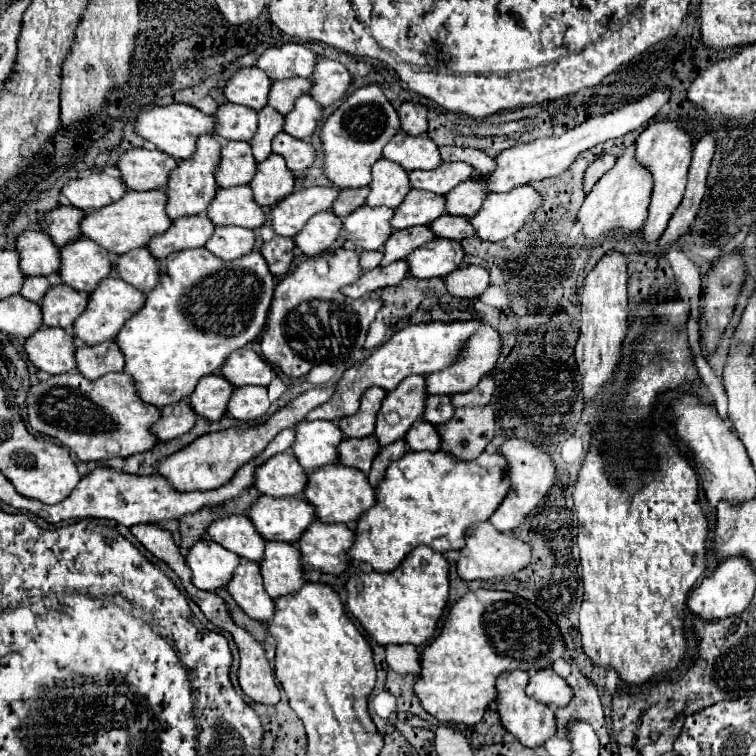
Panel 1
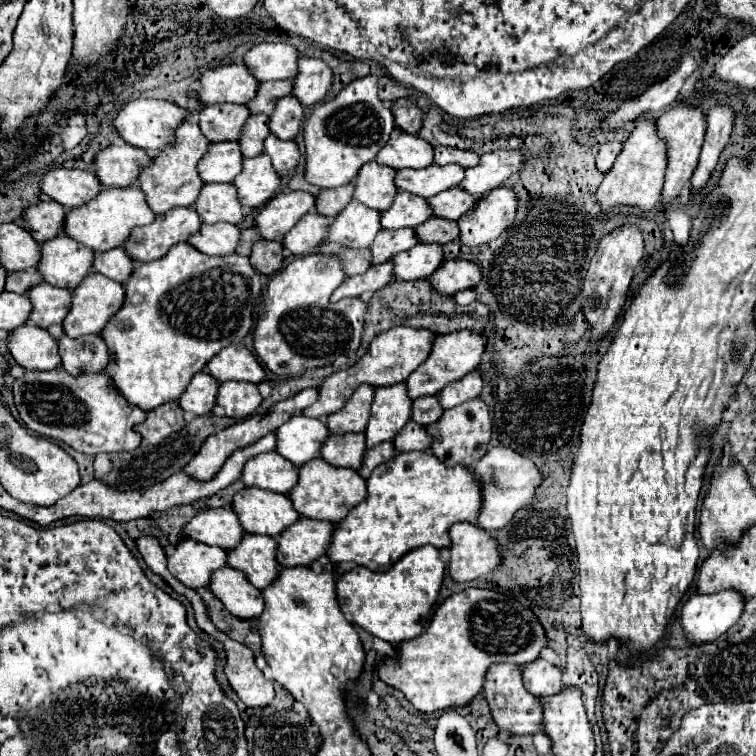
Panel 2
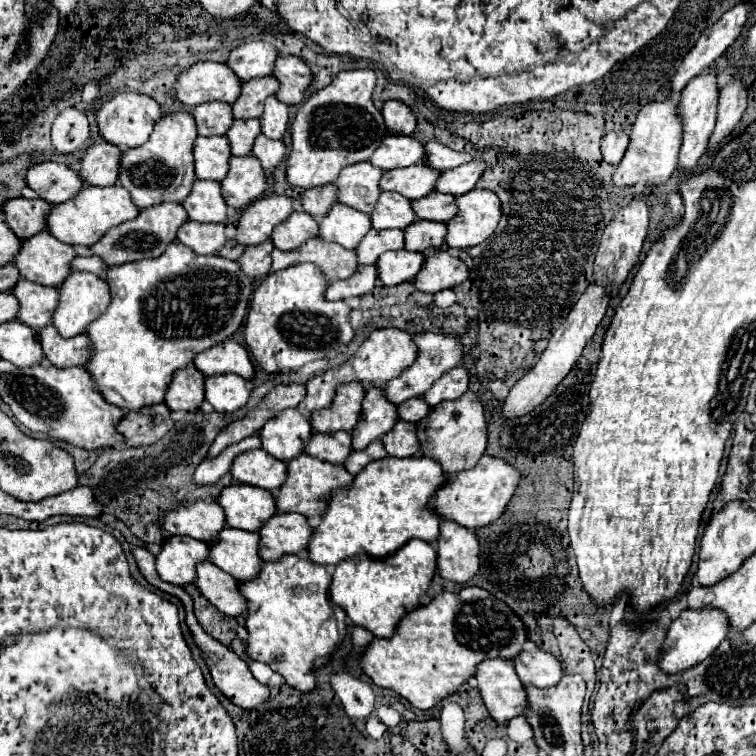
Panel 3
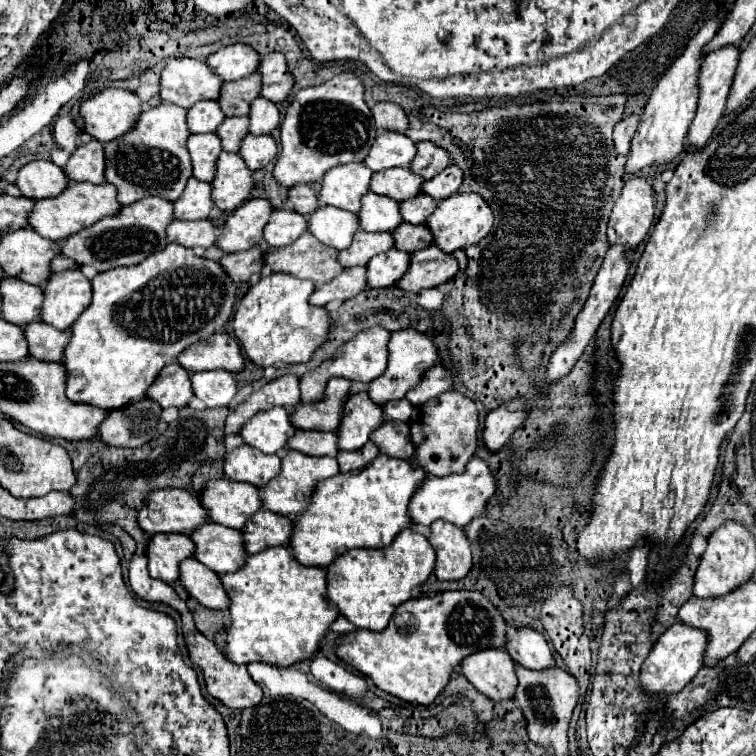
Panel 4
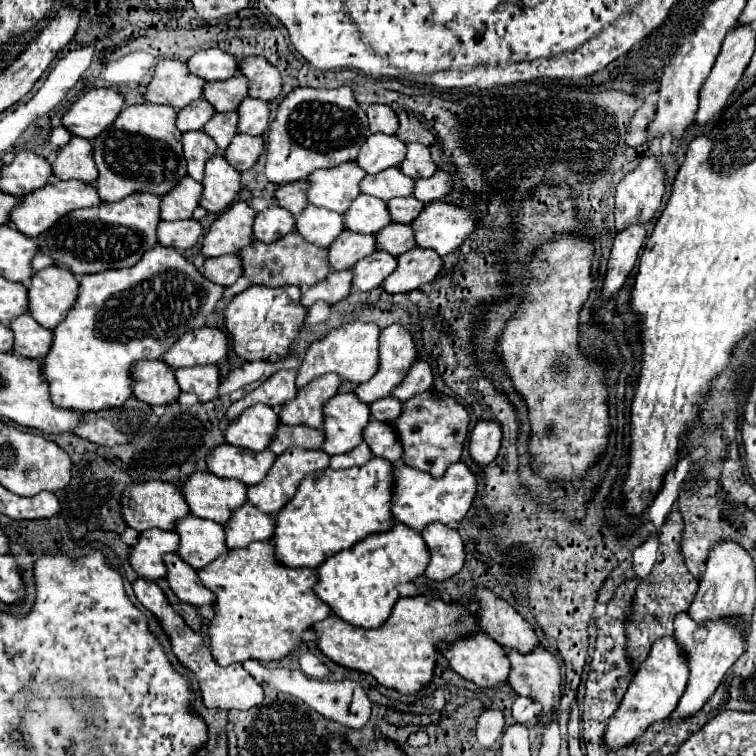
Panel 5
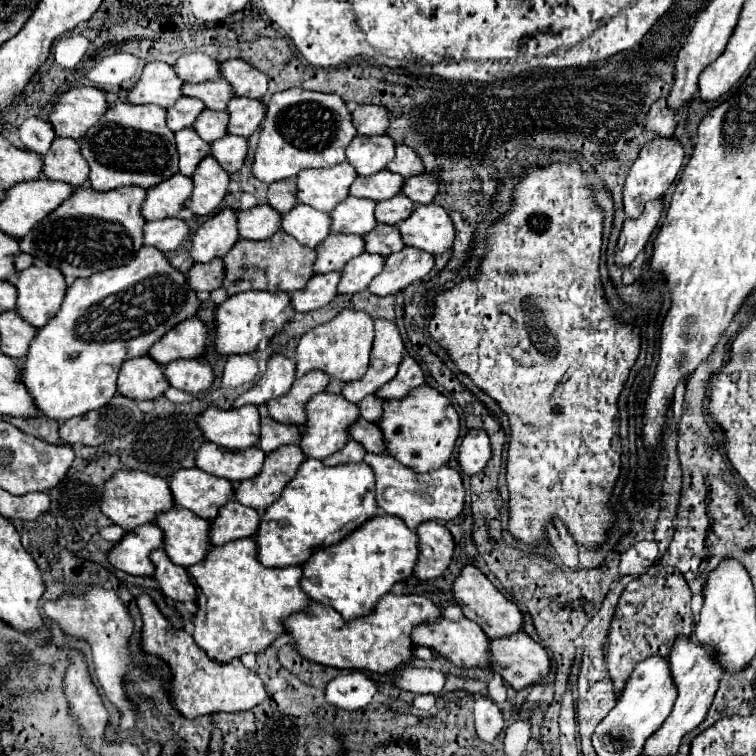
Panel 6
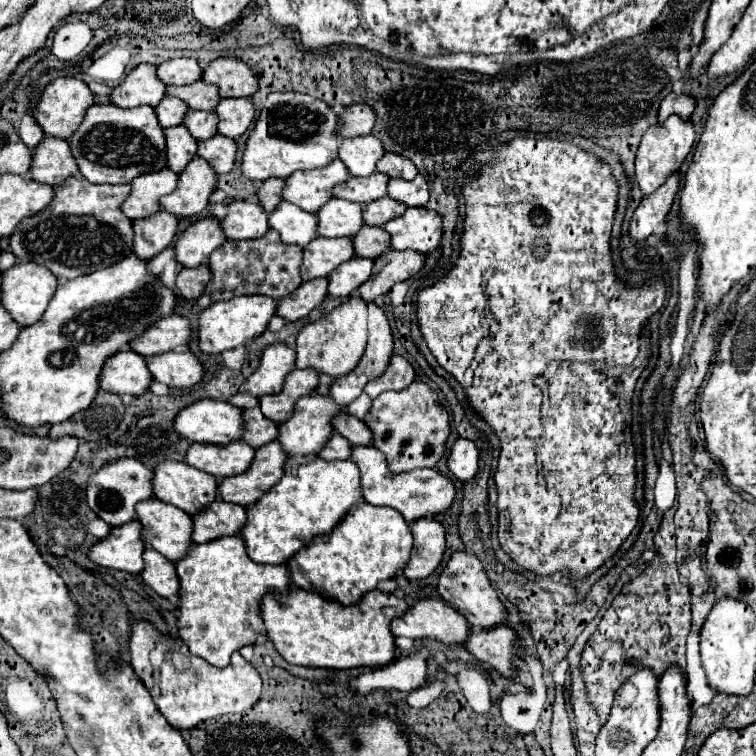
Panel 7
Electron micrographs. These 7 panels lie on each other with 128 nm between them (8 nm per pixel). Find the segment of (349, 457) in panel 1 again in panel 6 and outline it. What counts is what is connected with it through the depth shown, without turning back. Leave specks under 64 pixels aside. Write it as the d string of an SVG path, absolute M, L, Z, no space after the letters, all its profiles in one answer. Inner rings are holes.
M262 416L262 430L260 430L260 448L268 454L284 444L298 444L300 442L300 428L280 424L270 416Z

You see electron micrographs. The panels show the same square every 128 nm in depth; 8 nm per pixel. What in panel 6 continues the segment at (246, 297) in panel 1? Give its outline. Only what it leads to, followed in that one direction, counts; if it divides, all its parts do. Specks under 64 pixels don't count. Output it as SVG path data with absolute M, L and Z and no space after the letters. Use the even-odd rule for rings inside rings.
M144 246L128 264L96 272L88 278L76 278L74 284L66 288L60 310L36 332L28 356L20 360L18 376L32 396L38 412L50 420L64 422L90 410L98 410L118 394L116 376L122 362L134 356L144 356L148 348L164 336L164 332L174 328L174 324L196 316L198 308L200 300L196 292L188 288L186 276L174 270L160 250Z

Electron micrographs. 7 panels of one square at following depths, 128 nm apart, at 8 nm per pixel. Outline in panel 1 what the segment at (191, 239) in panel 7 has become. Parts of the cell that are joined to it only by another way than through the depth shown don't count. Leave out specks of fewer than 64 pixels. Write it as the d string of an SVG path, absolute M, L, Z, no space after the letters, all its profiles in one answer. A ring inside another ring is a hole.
M324 186L302 188L288 194L272 208L272 230L280 236L296 236L314 214L330 210L336 196L336 188Z

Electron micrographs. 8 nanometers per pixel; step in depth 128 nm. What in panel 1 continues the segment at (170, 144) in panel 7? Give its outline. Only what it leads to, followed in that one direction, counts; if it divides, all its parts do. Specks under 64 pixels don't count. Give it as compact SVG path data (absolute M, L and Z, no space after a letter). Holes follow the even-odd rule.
M228 142L220 152L216 184L222 188L248 184L256 174L256 160L248 142Z

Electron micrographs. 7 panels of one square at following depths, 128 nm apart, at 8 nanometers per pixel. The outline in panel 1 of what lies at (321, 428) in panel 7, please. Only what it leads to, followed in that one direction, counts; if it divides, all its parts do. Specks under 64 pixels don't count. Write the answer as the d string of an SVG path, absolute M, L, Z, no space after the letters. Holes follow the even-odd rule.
M408 376L398 384L396 390L388 392L376 416L374 436L380 440L380 446L388 446L400 440L408 432L408 428L418 418L422 418L424 404L424 376Z

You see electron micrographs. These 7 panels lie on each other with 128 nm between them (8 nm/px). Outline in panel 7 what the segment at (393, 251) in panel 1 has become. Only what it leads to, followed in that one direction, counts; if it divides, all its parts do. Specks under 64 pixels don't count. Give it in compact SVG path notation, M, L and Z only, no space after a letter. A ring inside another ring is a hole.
M316 238L302 248L300 276L304 282L328 276L342 262L354 258L350 238Z

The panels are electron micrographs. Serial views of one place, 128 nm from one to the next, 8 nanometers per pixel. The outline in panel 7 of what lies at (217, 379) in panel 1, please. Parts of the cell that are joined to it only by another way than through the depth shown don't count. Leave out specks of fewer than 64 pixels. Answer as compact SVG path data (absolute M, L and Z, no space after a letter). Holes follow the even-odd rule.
M120 350L110 356L100 374L100 388L112 394L140 396L150 388L150 382L152 374L146 360L132 350Z

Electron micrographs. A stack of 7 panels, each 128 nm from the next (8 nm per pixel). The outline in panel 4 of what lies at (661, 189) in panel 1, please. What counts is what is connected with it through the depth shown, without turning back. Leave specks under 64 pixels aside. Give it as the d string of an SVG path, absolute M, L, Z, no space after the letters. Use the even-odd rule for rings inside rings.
M728 46L728 48L718 48L716 52L710 52L704 62L702 62L702 70L700 70L700 80L698 80L698 86L700 86L700 102L698 102L698 112L696 112L696 118L692 120L690 124L690 130L688 130L688 144L692 148L704 148L708 138L712 136L712 130L716 128L720 116L724 114L724 108L726 108L726 98L728 98L728 92L730 92L730 86L732 86L732 76L736 72L736 64L740 60L740 46Z

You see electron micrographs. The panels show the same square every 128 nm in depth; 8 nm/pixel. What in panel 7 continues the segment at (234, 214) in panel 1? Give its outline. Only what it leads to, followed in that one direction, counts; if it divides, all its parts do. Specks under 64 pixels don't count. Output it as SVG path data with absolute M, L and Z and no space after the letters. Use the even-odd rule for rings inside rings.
M162 168L160 172L144 172L144 176L136 176L130 184L128 200L120 206L120 210L128 218L144 218L152 212L160 212L158 200L176 190L178 174Z

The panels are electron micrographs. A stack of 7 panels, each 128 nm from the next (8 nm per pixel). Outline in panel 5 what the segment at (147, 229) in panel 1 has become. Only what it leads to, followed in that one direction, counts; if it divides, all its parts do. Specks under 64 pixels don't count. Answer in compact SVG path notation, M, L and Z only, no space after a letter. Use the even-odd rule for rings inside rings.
M50 180L48 184L44 184L44 188L38 188L36 192L22 196L22 202L16 204L18 208L14 208L10 212L10 224L18 232L22 232L30 238L36 238L38 234L46 232L52 224L56 224L70 210L88 208L88 206L96 206L96 204L100 204L100 196L98 196L94 186L84 184L80 180Z

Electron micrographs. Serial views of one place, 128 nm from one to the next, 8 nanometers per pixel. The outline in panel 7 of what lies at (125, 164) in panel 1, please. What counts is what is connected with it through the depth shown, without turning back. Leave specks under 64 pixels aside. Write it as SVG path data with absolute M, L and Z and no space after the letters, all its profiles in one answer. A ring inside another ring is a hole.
M44 136L32 154L32 180L48 186L60 186L68 176L74 174L78 174L78 166L68 142Z

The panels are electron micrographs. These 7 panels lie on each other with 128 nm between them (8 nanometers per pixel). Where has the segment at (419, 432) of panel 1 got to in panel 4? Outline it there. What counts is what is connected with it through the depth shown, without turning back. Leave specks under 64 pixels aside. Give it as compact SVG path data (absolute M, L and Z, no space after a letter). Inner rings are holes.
M386 420L376 432L372 432L370 440L386 456L410 460L414 454L414 444L410 440L410 430L408 430L406 422Z

